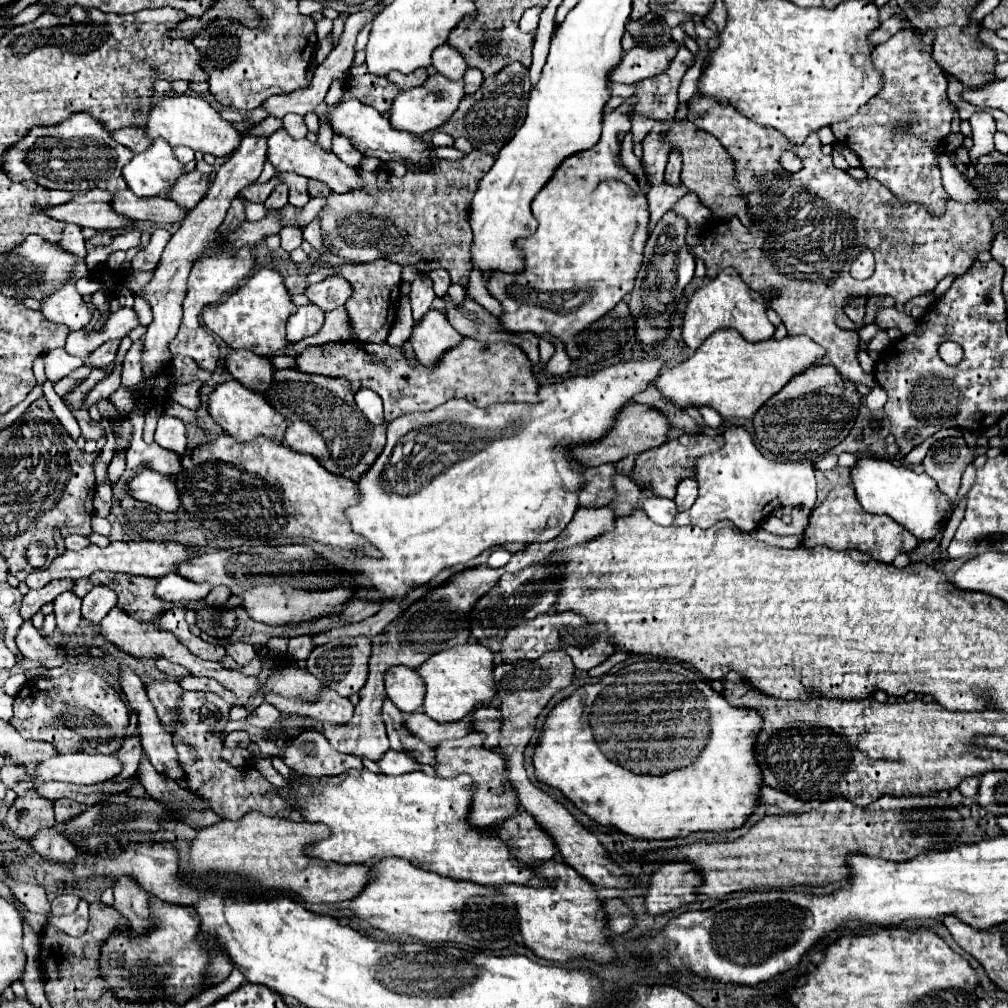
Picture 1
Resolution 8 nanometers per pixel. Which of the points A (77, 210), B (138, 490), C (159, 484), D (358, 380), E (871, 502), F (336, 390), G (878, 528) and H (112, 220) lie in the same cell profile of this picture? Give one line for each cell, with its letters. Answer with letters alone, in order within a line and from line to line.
A H
B C
D
E
F
G

